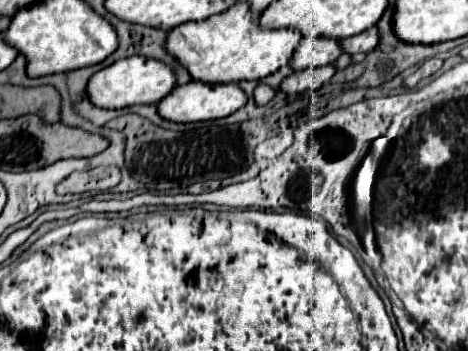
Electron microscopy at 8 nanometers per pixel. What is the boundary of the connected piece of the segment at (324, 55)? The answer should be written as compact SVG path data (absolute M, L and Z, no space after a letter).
M304 38L298 50L294 52L290 66L294 70L314 68L314 66L326 66L334 64L340 54L344 54L342 46L334 38Z

